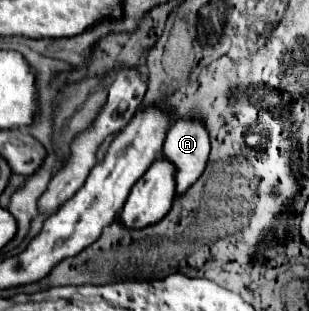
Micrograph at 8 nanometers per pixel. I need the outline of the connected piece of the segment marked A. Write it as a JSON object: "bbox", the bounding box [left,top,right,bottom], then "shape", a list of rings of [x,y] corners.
{"bbox":[163,117,209,193],"shape":[[[179,117],[169,127],[163,155],[177,165],[177,193],[183,193],[193,185],[207,163],[209,157],[209,133],[203,119]]]}

